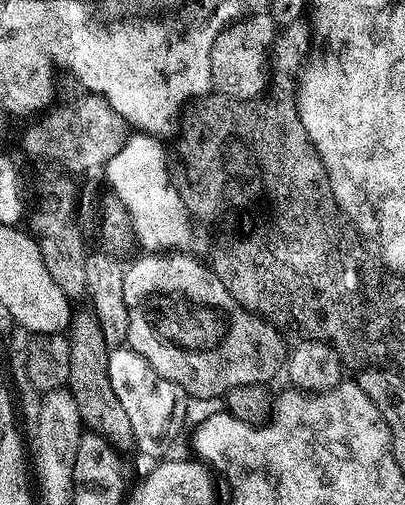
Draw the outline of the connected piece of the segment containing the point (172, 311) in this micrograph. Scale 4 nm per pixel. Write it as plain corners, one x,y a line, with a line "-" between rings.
145,253
142,259
137,260
132,266
125,267
125,276
123,277
123,301
127,301
127,325
129,326
128,346
133,348
135,353
139,353
139,357
143,357
147,361
147,365
151,365
151,369
155,369
155,373
159,373
167,379
173,381
175,385
179,385
184,389
186,395
197,399
213,399
216,397
224,397
228,391
235,389
239,385
255,385
256,383
265,385
277,375
277,370
282,370
283,360
287,355
287,347
281,344
282,336
276,328
270,326
264,319
252,315
247,309
243,309
243,305
239,305
235,301
235,297
231,297
231,293
227,293
227,289
218,279
217,275
208,266
205,267
192,254
182,253

